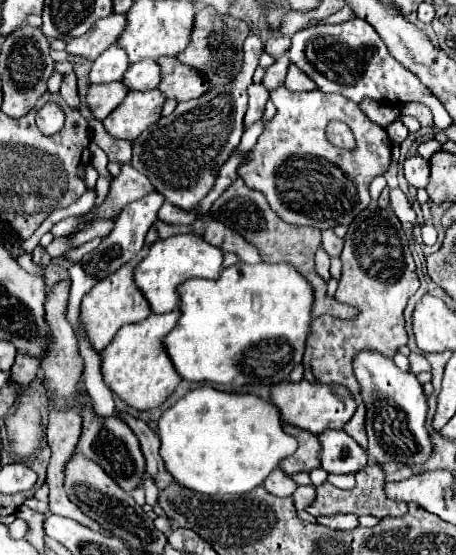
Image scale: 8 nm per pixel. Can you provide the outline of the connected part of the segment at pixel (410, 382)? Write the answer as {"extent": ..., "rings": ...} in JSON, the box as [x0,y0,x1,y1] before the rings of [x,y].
{"extent":[353,351,431,465],"rings":[[[359,351],[353,357],[353,373],[361,387],[361,397],[367,407],[365,431],[367,431],[367,453],[377,463],[403,463],[423,465],[431,453],[431,441],[425,429],[427,401],[421,383],[415,375],[395,367],[395,363],[379,351]]]}

